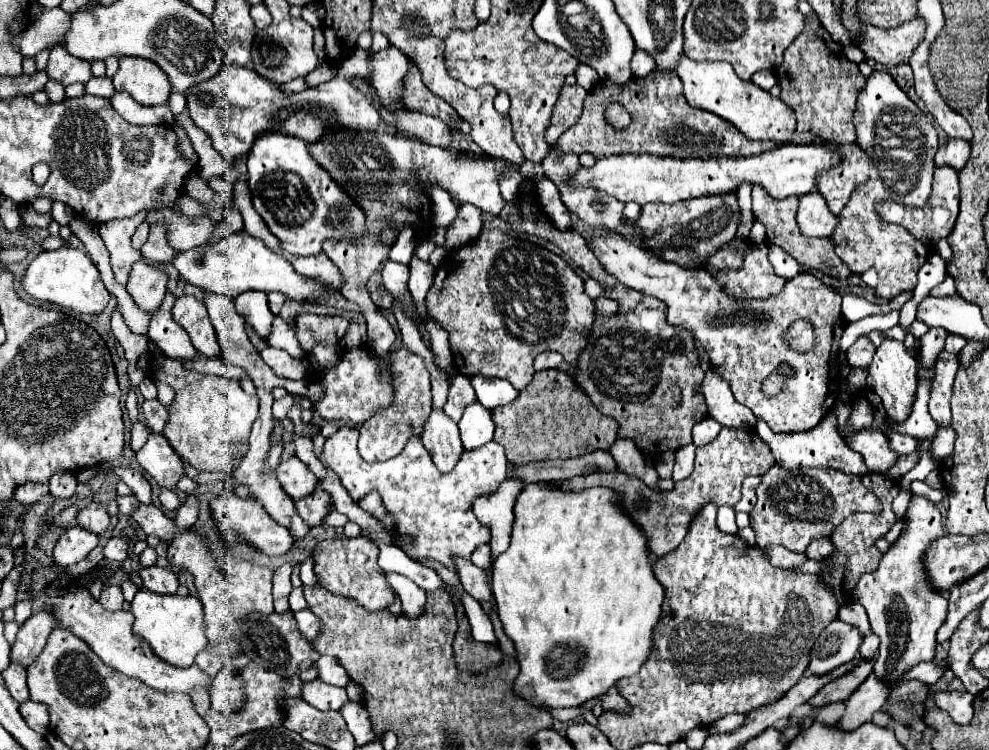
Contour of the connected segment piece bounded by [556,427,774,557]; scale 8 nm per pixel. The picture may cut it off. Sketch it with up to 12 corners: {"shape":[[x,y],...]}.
{"shape":[[722,427],[690,477],[656,491],[626,473],[560,481],[610,487],[664,557],[706,503],[734,507],[774,465],[752,429]]}

